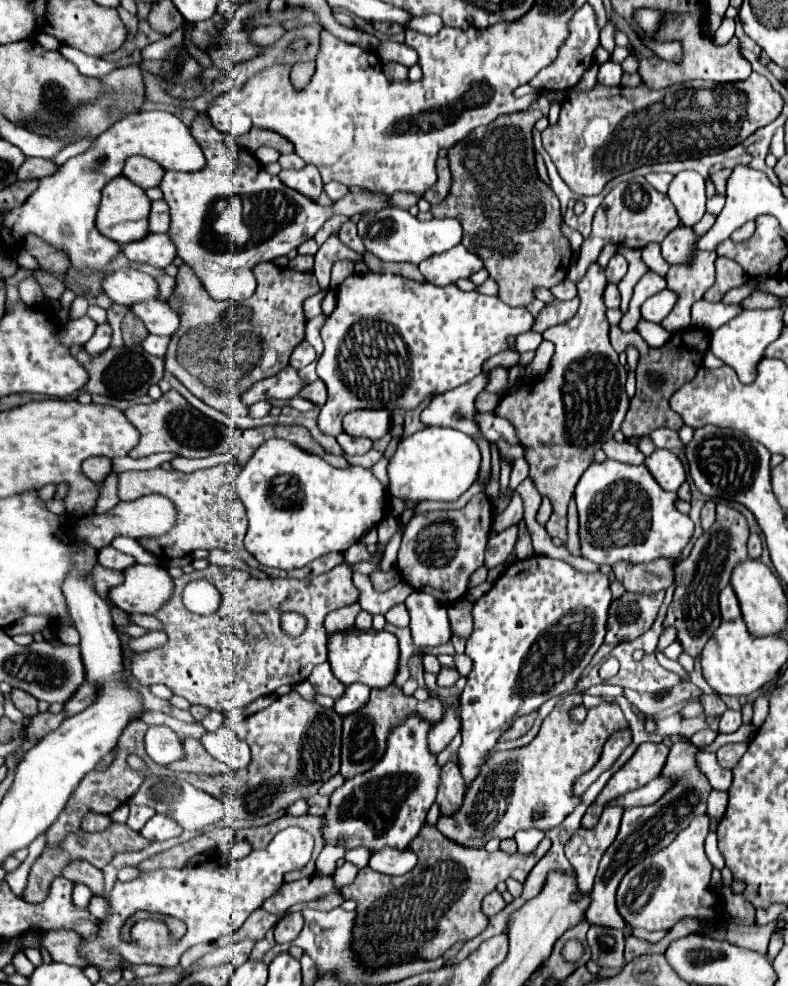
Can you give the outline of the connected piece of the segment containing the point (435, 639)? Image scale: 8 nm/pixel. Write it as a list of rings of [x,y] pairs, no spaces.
[[[414,590],[406,598],[406,608],[410,612],[410,630],[416,652],[424,654],[426,648],[434,648],[450,640],[452,634],[446,616],[446,606],[440,606],[436,598]]]

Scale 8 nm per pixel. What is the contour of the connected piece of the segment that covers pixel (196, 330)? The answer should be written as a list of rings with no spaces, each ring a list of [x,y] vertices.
[[[260,262],[260,266],[256,266],[254,270],[254,276],[258,280],[256,292],[252,294],[252,298],[244,302],[220,302],[210,298],[204,286],[200,286],[200,278],[192,274],[192,268],[188,264],[182,264],[176,276],[174,290],[182,298],[182,310],[180,310],[180,328],[174,332],[168,352],[164,356],[166,370],[172,376],[176,376],[196,398],[204,400],[208,406],[216,410],[222,410],[228,416],[246,416],[248,406],[240,402],[240,394],[248,390],[254,382],[268,376],[276,376],[280,370],[288,366],[292,350],[304,340],[306,316],[302,304],[308,296],[320,290],[316,276],[312,272],[280,268],[272,262]]]

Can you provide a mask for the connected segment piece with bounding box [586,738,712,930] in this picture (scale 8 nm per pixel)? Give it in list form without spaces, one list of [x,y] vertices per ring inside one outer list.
[[[682,738],[674,742],[666,758],[662,774],[680,774],[680,782],[676,782],[676,786],[672,786],[672,790],[668,790],[668,794],[664,794],[664,798],[656,800],[652,806],[642,806],[640,808],[642,814],[638,816],[638,820],[632,822],[632,818],[626,818],[628,812],[624,812],[618,836],[600,860],[600,868],[598,868],[594,888],[592,888],[592,904],[586,910],[586,920],[590,924],[602,924],[602,926],[612,926],[612,928],[622,930],[626,922],[624,918],[620,918],[620,912],[616,910],[616,890],[624,874],[642,860],[646,850],[648,850],[648,856],[656,854],[658,850],[668,846],[674,840],[674,836],[690,824],[694,816],[706,812],[706,798],[712,786],[708,778],[702,774],[702,770],[698,768],[698,762],[696,762],[698,752],[700,750],[690,742],[690,738]]]

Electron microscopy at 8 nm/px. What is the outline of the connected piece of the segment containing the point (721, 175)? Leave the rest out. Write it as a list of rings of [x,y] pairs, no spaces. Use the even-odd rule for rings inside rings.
[[[722,168],[722,170],[718,170],[718,172],[714,172],[714,174],[710,176],[710,180],[712,180],[714,186],[716,186],[716,194],[720,194],[720,196],[726,194],[726,182],[728,182],[730,174],[732,174],[730,168]]]

